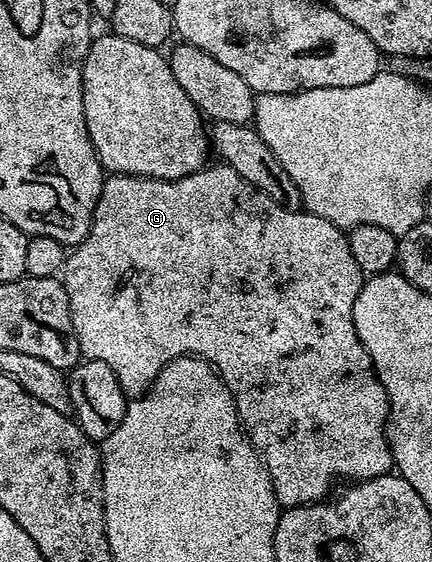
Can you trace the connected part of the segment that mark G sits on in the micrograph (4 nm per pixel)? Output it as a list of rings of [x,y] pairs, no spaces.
[[[216,161],[206,165],[201,171],[190,173],[181,179],[147,179],[137,175],[109,174],[102,185],[98,205],[92,214],[92,224],[86,237],[77,247],[71,248],[64,260],[62,282],[68,294],[70,317],[74,333],[78,337],[80,353],[84,359],[102,361],[114,369],[118,385],[129,397],[144,395],[158,377],[165,363],[181,359],[184,355],[194,355],[205,359],[216,369],[236,402],[236,414],[240,426],[248,440],[256,449],[256,454],[264,462],[276,500],[281,508],[299,507],[321,502],[329,494],[335,479],[359,481],[387,475],[393,470],[392,451],[388,447],[388,394],[382,381],[376,376],[370,353],[362,345],[354,329],[354,301],[366,278],[350,253],[347,234],[317,215],[303,209],[287,211],[278,201],[266,197],[250,181],[242,181],[227,163]]]

